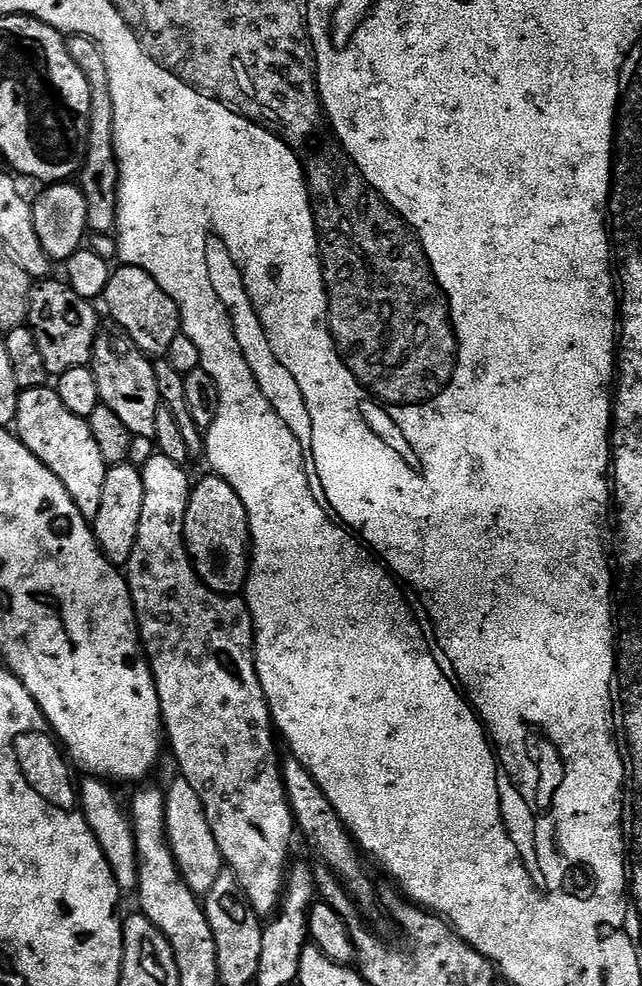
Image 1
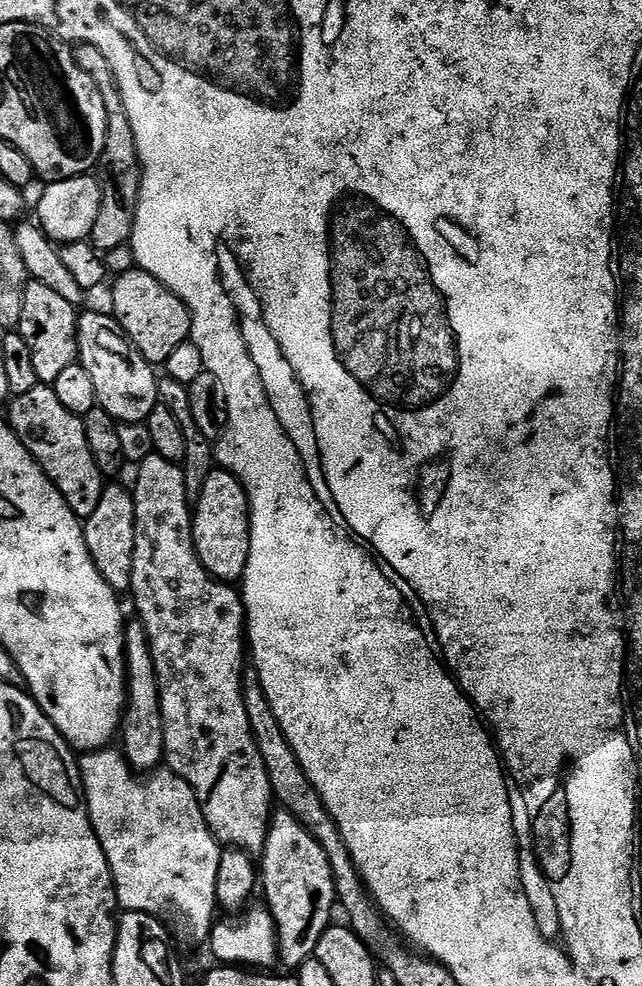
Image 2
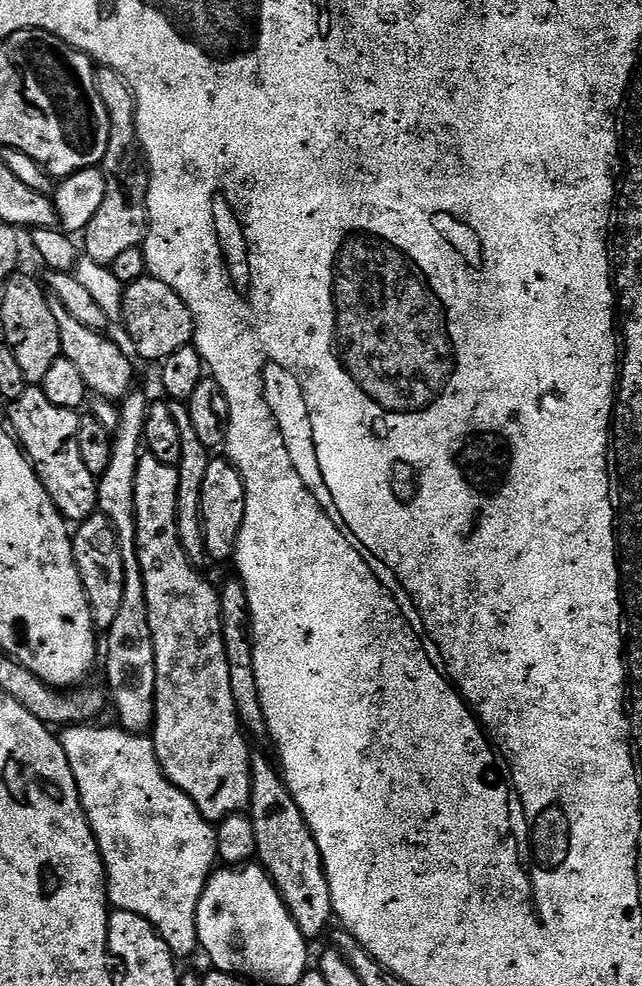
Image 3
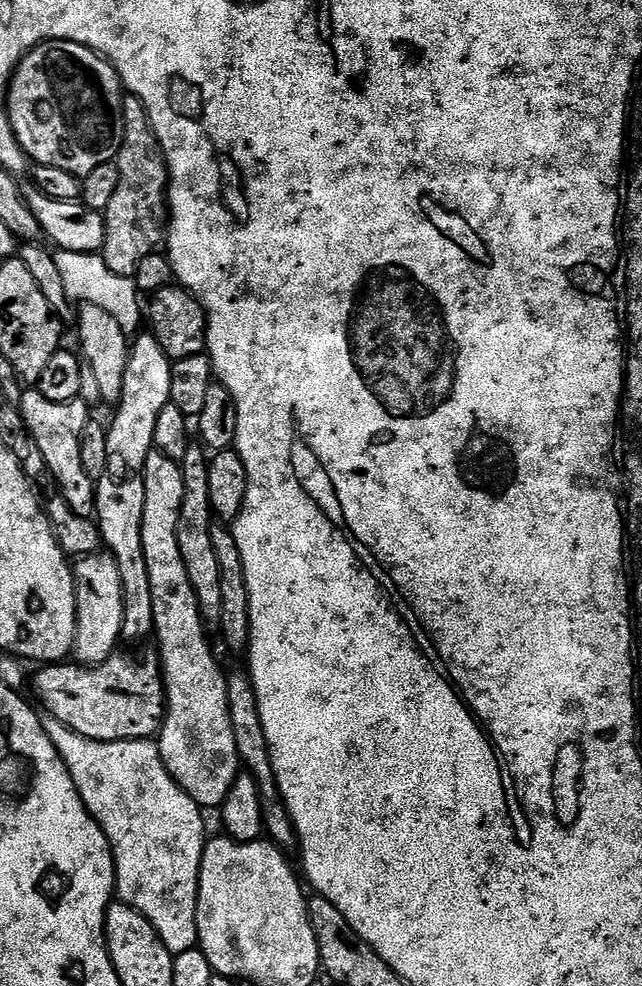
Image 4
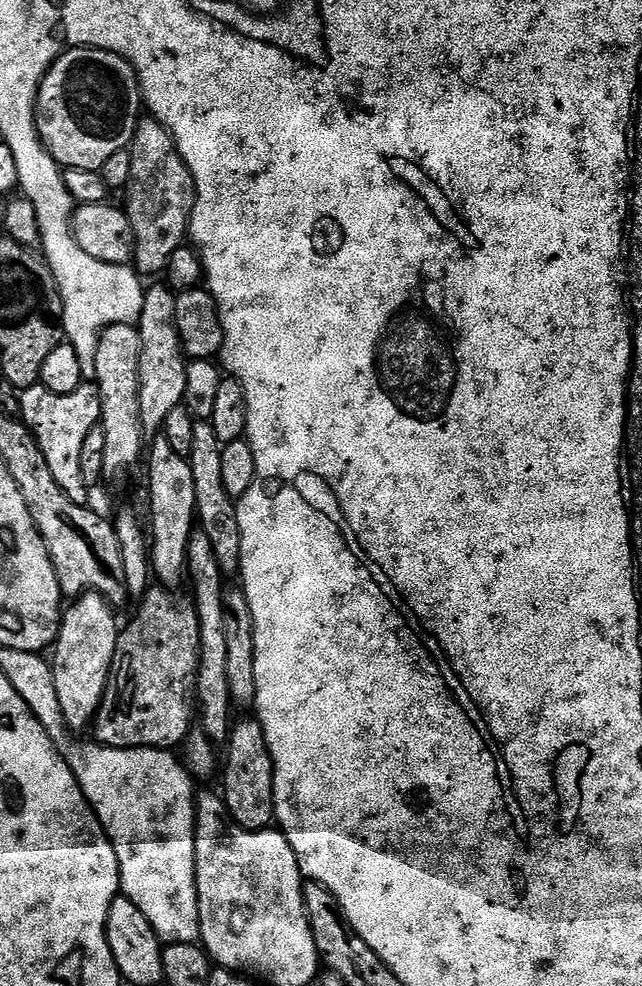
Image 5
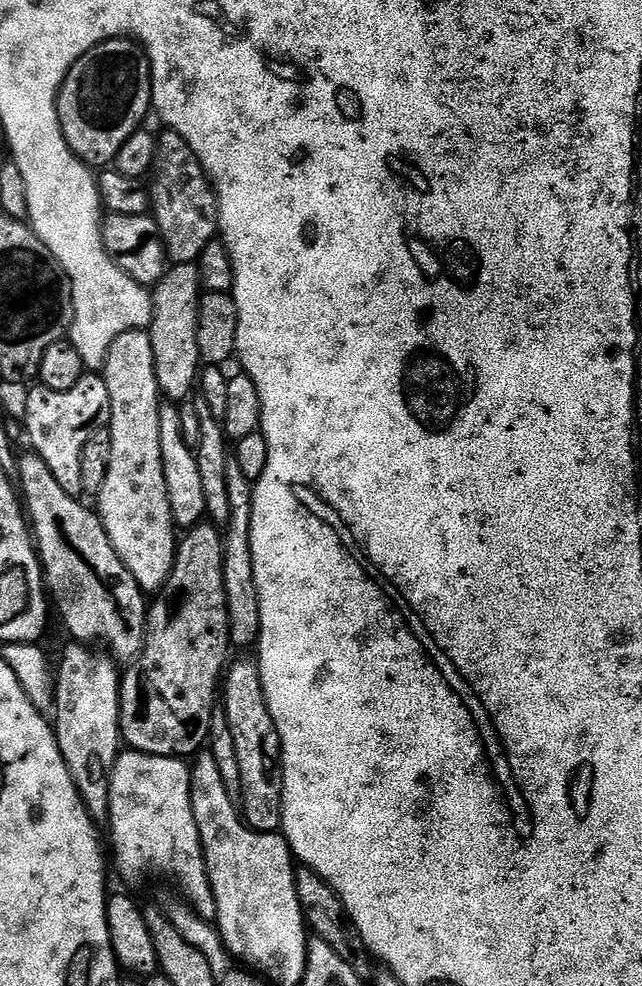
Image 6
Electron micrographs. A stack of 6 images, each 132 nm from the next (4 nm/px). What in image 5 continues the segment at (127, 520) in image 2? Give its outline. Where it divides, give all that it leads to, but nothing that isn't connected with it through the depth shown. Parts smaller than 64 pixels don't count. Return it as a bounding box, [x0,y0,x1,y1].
[50,592,118,734]

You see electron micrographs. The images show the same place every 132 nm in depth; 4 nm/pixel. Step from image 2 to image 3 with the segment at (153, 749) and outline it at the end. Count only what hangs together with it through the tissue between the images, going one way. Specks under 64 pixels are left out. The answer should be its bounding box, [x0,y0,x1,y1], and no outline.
[98,390,158,736]

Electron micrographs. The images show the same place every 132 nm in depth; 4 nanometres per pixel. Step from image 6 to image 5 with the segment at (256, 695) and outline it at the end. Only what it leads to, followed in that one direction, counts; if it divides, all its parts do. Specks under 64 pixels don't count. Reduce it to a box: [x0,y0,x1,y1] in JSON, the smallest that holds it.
[222,719,276,832]

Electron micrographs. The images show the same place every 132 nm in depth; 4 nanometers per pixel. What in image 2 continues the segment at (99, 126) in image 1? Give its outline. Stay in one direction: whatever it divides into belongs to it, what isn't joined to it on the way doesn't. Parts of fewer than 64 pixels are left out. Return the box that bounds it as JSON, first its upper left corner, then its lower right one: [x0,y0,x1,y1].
[72,43,140,254]

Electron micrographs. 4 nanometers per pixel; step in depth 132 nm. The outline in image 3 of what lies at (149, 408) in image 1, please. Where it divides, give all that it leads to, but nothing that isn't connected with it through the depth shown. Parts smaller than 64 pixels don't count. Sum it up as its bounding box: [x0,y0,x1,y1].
[48,296,134,401]

